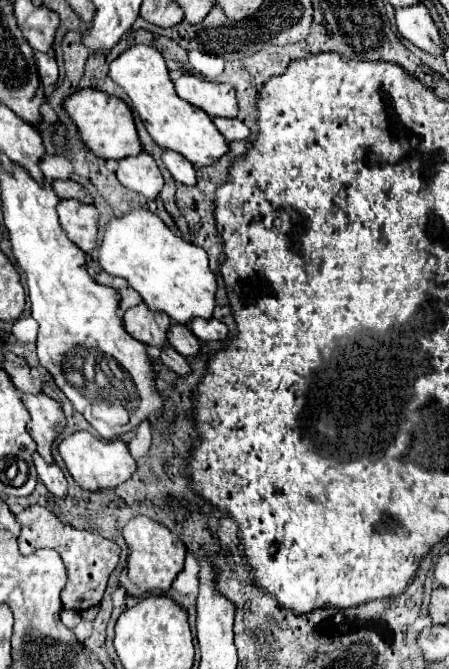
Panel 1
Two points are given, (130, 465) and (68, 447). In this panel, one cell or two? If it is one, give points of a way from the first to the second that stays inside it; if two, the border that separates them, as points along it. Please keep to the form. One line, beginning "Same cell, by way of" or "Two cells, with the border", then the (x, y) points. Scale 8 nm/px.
Same cell, by way of (92, 456)

